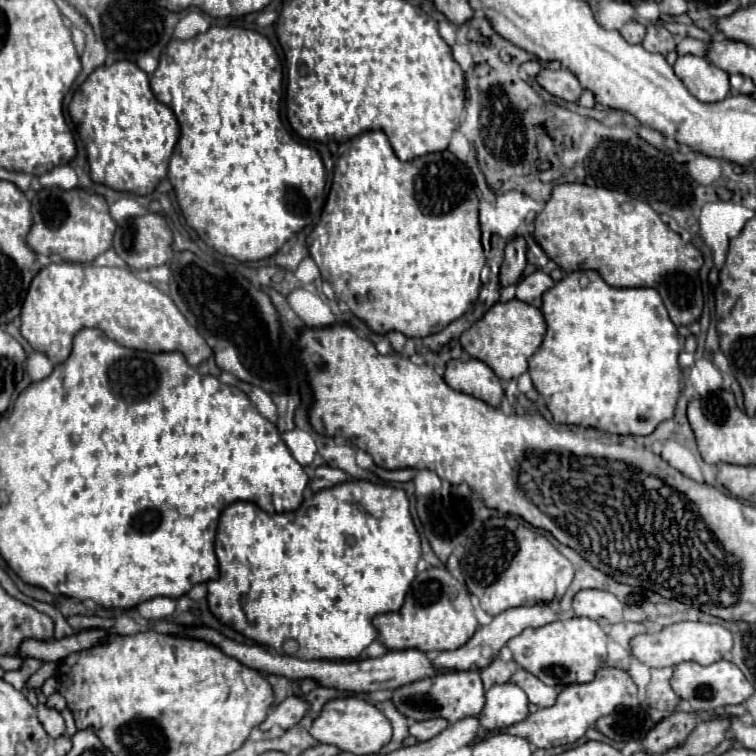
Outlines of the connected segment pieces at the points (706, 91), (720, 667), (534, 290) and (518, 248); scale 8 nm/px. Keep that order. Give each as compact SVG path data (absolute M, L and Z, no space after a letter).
M679 56L675 74L701 102L719 102L729 94L729 74L703 56Z
M717 660L709 666L701 666L697 662L681 662L675 666L671 688L677 696L681 696L681 700L689 702L691 710L709 710L727 704L741 704L753 694L753 684L729 660Z
M537 270L529 276L525 276L519 284L517 284L517 298L535 306L535 308L541 308L541 296L545 290L549 290L553 286L553 280L547 272L543 270Z
M515 236L513 240L507 242L505 246L505 260L501 266L501 286L509 286L509 284L517 284L517 280L523 274L523 268L527 264L525 260L525 238L523 236Z

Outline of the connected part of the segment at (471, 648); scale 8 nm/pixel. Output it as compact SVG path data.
M535 604L535 606L509 608L509 610L501 612L501 614L497 614L491 624L481 626L473 634L473 638L467 644L463 644L461 648L437 654L435 662L439 662L439 666L451 666L451 670L475 670L475 668L483 668L483 666L487 666L497 656L497 652L507 644L507 640L515 638L525 628L539 628L539 626L545 626L545 624L555 622L559 618L561 618L561 612L557 610L555 604Z

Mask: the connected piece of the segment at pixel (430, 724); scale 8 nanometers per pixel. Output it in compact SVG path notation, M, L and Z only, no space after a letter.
M433 718L433 720L423 720L423 722L413 722L409 732L411 732L411 736L415 736L417 740L423 742L423 740L431 740L447 726L449 726L449 722L445 718Z

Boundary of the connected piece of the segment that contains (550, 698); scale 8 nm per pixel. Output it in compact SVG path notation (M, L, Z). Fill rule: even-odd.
M517 670L511 678L513 684L517 684L519 688L525 690L527 698L531 704L535 704L537 708L547 708L547 706L553 706L555 700L557 700L557 688L551 688L547 684L543 684L537 676L533 676L531 672L527 670Z

